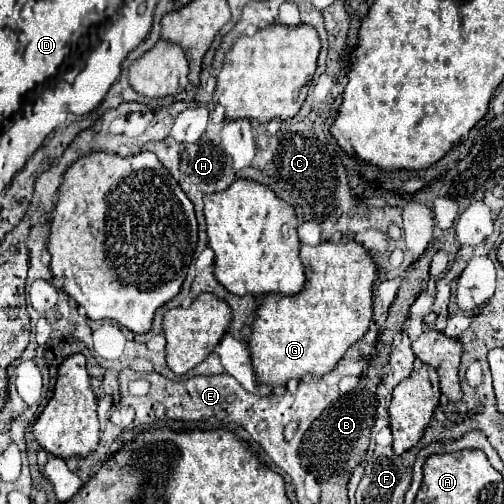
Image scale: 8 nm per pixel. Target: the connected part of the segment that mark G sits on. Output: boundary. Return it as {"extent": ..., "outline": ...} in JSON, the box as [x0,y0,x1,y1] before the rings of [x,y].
{"extent":[246,240,378,388],"outline":[[[354,240],[336,242],[336,244],[320,242],[318,246],[304,244],[300,248],[300,258],[306,268],[304,290],[294,296],[268,294],[264,302],[258,306],[258,316],[252,322],[252,334],[246,338],[256,376],[260,384],[268,388],[284,386],[292,378],[302,380],[306,372],[310,372],[316,378],[328,374],[340,362],[346,350],[366,334],[368,324],[372,320],[372,312],[374,312],[372,290],[374,290],[374,282],[378,280],[378,268],[374,258],[362,244]]]}

